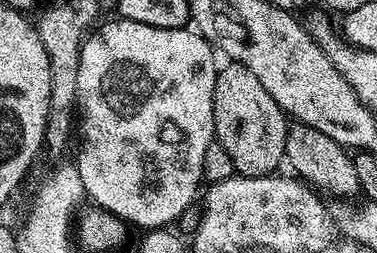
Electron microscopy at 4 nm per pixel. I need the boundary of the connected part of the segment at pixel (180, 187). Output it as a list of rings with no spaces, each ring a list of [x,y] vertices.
[[[123,18],[115,19],[116,20],[106,21],[104,25],[101,23],[99,27],[85,39],[84,45],[80,47],[76,106],[79,119],[81,116],[84,121],[82,121],[81,124],[79,121],[78,124],[78,136],[80,132],[80,153],[74,157],[74,163],[78,174],[82,178],[85,197],[87,197],[95,207],[114,214],[133,229],[164,230],[169,226],[175,225],[177,221],[179,221],[181,214],[183,214],[187,208],[193,207],[194,201],[192,201],[192,199],[195,198],[196,191],[198,191],[198,196],[202,188],[202,181],[204,180],[202,158],[206,158],[206,146],[210,146],[214,143],[215,137],[214,88],[216,73],[218,71],[218,63],[216,64],[217,53],[214,51],[213,45],[209,44],[199,32],[193,30],[191,27],[159,28],[158,26],[146,26],[142,22],[130,22]]]

